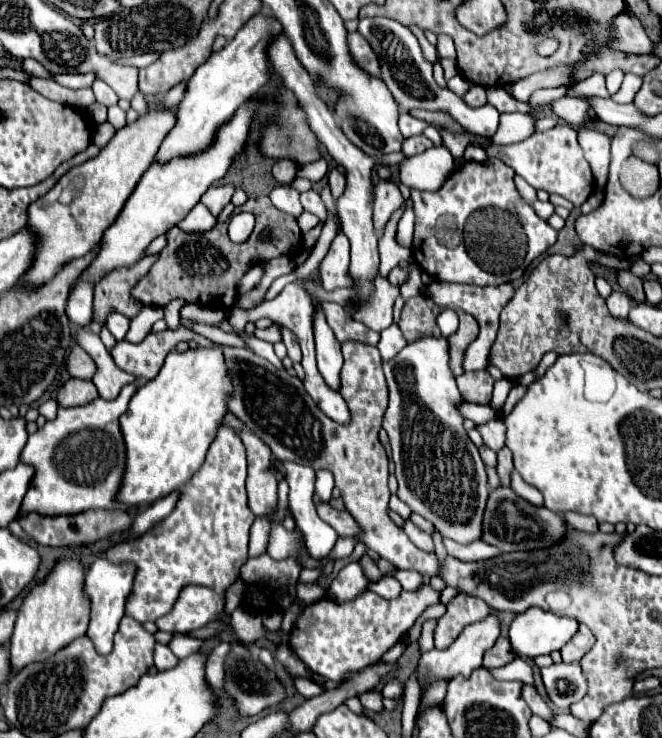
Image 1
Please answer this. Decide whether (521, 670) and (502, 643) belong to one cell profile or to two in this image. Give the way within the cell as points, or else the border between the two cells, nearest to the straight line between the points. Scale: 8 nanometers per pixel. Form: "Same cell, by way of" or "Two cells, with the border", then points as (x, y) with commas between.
Two cells, with the border (486, 668), (500, 668), (512, 662), (514, 658)

